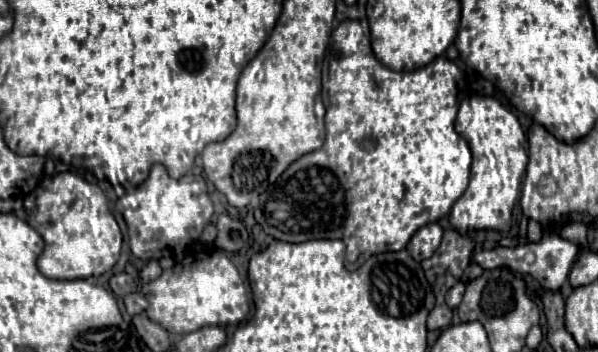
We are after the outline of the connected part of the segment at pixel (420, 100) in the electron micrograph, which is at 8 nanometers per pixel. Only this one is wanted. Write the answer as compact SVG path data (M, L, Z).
M347 19L331 33L321 91L327 109L327 139L323 147L317 149L317 163L321 163L321 167L329 167L329 159L325 159L325 155L341 155L341 159L345 159L345 135L353 139L353 171L349 171L345 187L349 187L349 191L353 191L353 199L357 199L357 227L353 227L353 239L357 239L357 251L361 251L361 255L405 249L419 227L447 215L453 203L465 193L469 183L471 151L467 141L453 129L459 109L457 85L464 79L463 74L453 61L443 57L417 71L389 71L373 55L369 29L361 25L361 21Z

